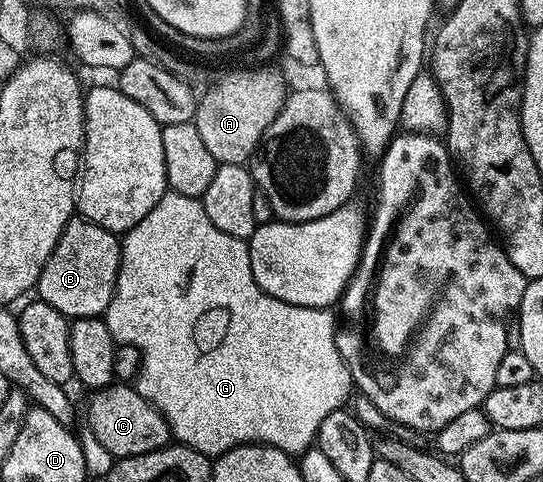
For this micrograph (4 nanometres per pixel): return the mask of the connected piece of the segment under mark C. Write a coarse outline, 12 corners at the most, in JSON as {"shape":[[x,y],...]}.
{"shape":[[131,384],[95,390],[87,428],[113,458],[173,440]]}

